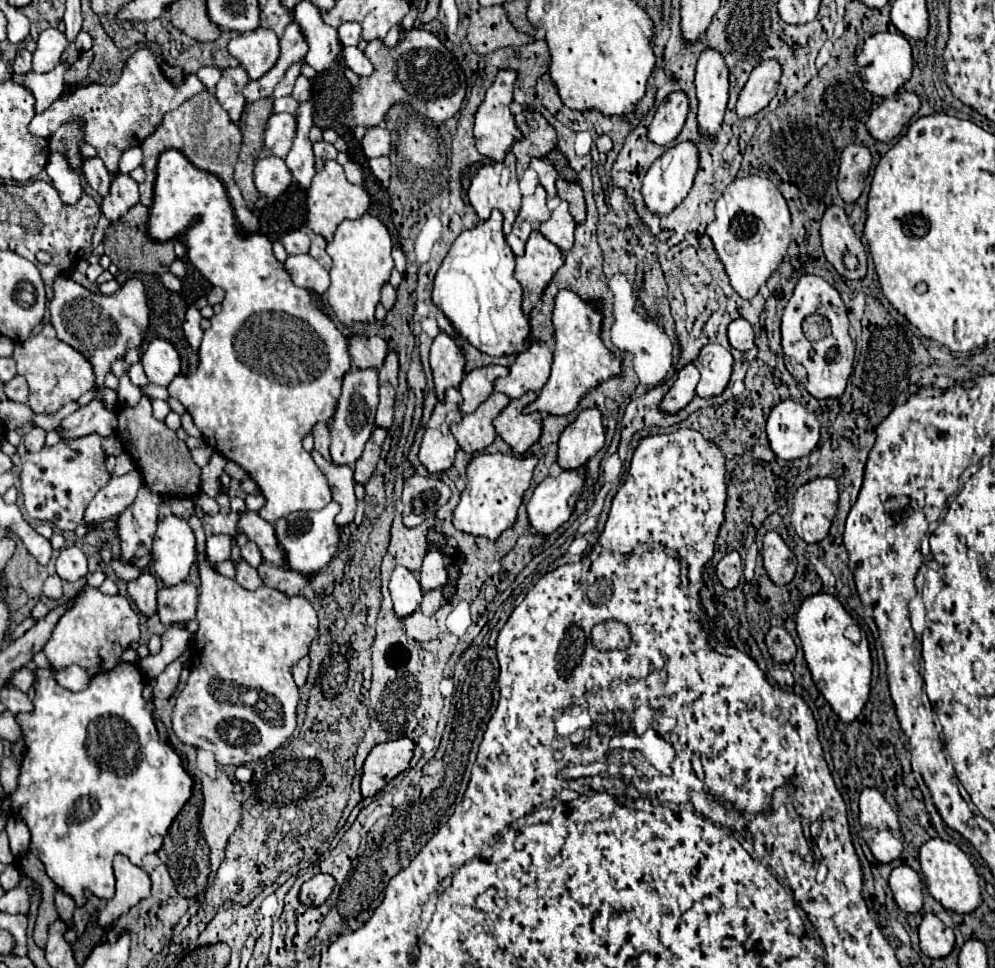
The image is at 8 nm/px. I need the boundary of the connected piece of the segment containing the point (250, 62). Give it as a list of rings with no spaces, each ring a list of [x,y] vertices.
[[[258,27],[256,31],[234,37],[228,43],[228,51],[240,61],[250,79],[260,79],[276,65],[280,57],[280,39],[274,31]]]

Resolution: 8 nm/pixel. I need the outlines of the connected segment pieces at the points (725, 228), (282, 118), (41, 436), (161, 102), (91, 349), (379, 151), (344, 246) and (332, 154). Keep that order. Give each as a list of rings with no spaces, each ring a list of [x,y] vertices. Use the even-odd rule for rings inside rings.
[[[762,177],[734,179],[716,201],[716,219],[706,227],[722,261],[732,289],[742,299],[752,299],[782,263],[790,245],[790,211],[778,187]]]
[[[274,113],[266,125],[266,147],[278,155],[286,157],[292,149],[292,141],[296,137],[296,117],[290,113]]]
[[[32,427],[30,433],[24,437],[24,445],[28,451],[40,451],[44,447],[44,439],[46,439],[46,431],[40,427]]]
[[[142,45],[126,61],[118,83],[88,83],[84,87],[72,89],[68,95],[54,101],[44,113],[38,113],[30,123],[30,131],[34,135],[46,137],[46,133],[54,133],[66,123],[76,123],[84,133],[84,141],[96,149],[96,155],[104,161],[108,173],[114,175],[118,171],[118,161],[126,149],[142,145],[144,139],[160,127],[166,113],[178,109],[186,99],[204,89],[206,87],[196,75],[184,77],[182,85],[176,87],[156,63],[154,49]]]
[[[56,277],[54,299],[50,301],[50,315],[58,339],[68,343],[90,361],[96,377],[96,391],[106,389],[104,379],[110,373],[110,365],[116,359],[124,359],[130,349],[138,349],[150,325],[150,309],[146,303],[144,283],[136,277],[126,279],[126,283],[112,295],[92,293],[70,277]]]
[[[372,127],[366,131],[366,135],[362,139],[362,149],[364,149],[366,157],[370,157],[370,159],[390,155],[390,151],[392,151],[390,141],[392,141],[392,135],[386,127]]]
[[[364,215],[356,221],[346,219],[338,225],[334,239],[328,243],[326,253],[332,257],[334,265],[330,269],[330,287],[326,291],[326,299],[334,309],[338,321],[344,327],[352,327],[356,323],[372,323],[376,305],[380,303],[380,291],[384,283],[388,283],[390,273],[394,269],[392,261],[392,237],[386,225],[374,217]]]
[[[318,141],[314,143],[314,155],[316,155],[316,169],[322,171],[324,169],[324,161],[326,159],[336,159],[338,151],[332,143],[326,143],[326,141]]]

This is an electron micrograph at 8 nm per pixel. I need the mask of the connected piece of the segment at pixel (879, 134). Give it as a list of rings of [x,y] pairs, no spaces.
[[[898,91],[882,101],[878,109],[870,113],[866,123],[870,135],[878,141],[892,141],[900,135],[902,127],[910,121],[910,117],[920,109],[920,99],[916,93]]]

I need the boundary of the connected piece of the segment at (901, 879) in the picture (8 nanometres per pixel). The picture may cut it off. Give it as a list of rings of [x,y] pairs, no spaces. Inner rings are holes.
[[[898,865],[890,873],[890,889],[896,905],[906,913],[918,913],[922,909],[922,881],[918,873],[908,865]]]

